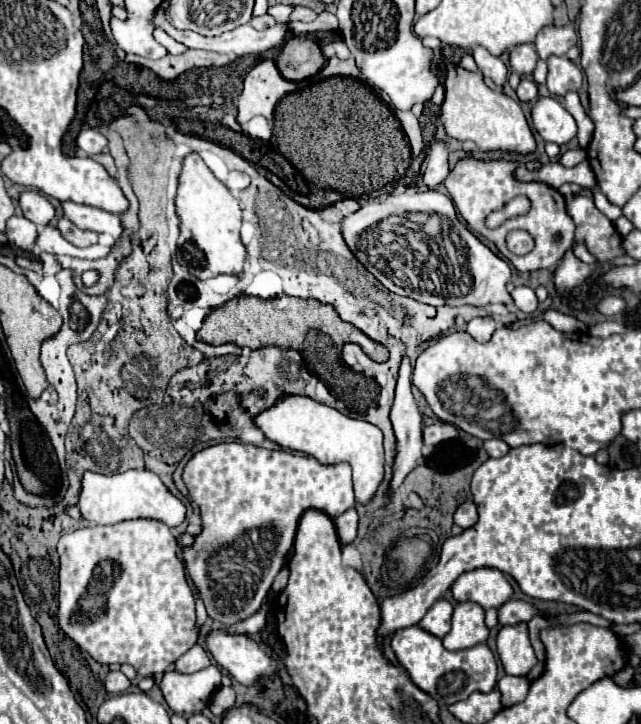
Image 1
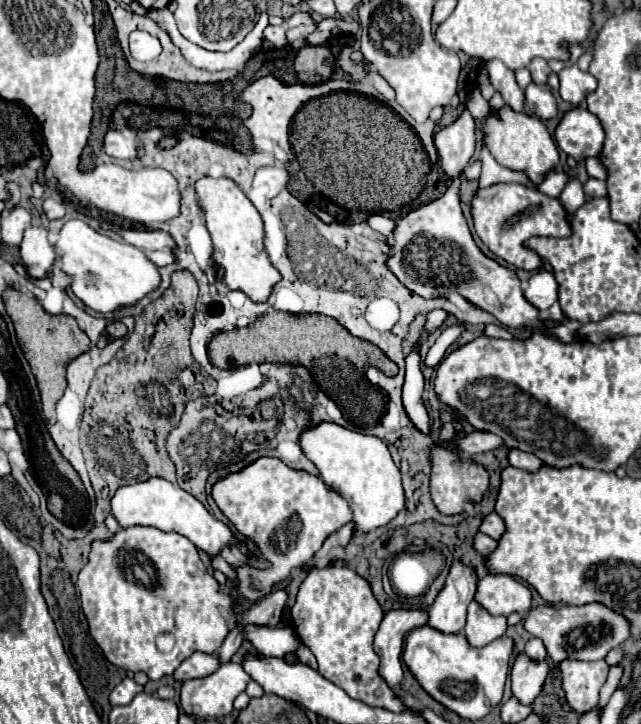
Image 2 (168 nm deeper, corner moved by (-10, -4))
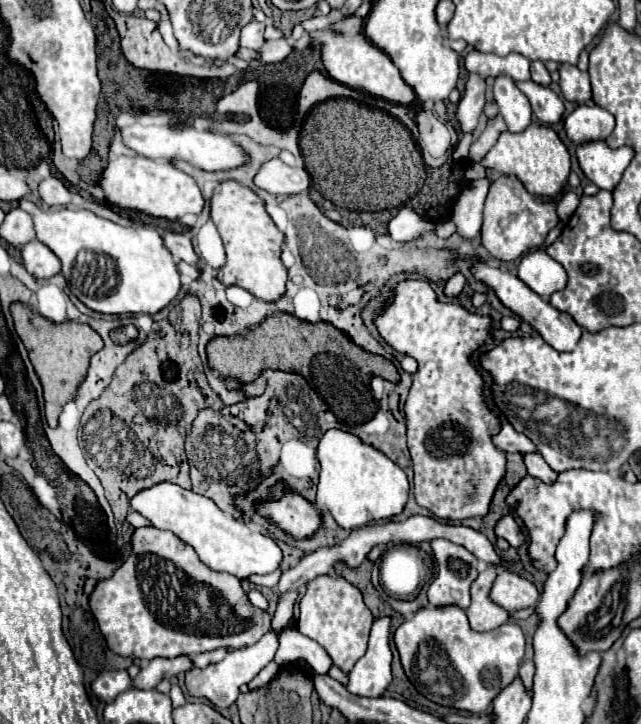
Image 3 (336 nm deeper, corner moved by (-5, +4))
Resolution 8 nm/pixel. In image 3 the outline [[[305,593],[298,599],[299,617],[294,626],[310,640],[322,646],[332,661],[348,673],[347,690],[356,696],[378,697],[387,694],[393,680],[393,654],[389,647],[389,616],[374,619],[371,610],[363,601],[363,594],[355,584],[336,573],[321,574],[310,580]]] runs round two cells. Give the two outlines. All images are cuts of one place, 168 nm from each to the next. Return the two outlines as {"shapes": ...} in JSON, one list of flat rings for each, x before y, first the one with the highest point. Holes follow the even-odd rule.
{"shapes":[[[336,573,316,576,306,586,305,593,297,601,299,617,295,618,294,626,301,634,315,640,327,651,332,665,349,673,368,648,368,636,374,622,373,614,363,601,361,590]],[[389,616,374,619,368,636,368,648,348,673,347,690,356,696,378,697,387,694,393,680,393,654,389,647]]]}

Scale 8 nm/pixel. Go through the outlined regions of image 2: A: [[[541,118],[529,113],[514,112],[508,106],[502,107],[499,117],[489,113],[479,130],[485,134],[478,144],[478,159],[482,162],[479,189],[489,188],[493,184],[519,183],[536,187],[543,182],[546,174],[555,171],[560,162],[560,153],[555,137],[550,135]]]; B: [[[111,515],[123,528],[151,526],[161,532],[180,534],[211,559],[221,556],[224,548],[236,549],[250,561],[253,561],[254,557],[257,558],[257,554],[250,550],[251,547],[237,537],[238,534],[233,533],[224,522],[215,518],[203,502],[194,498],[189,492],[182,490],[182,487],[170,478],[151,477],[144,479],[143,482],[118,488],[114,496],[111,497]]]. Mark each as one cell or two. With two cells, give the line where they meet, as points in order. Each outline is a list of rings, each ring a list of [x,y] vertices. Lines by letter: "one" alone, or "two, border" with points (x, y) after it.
A: two, border (481, 142), (501, 165), (515, 171), (521, 171), (533, 186)
B: one

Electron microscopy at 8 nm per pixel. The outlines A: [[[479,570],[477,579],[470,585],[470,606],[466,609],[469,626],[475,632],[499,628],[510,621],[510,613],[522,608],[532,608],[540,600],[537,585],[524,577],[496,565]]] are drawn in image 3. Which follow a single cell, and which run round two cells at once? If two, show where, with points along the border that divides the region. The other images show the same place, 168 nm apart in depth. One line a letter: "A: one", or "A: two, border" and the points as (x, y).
A: two, border (499, 568), (490, 586), (488, 597), (509, 613)

